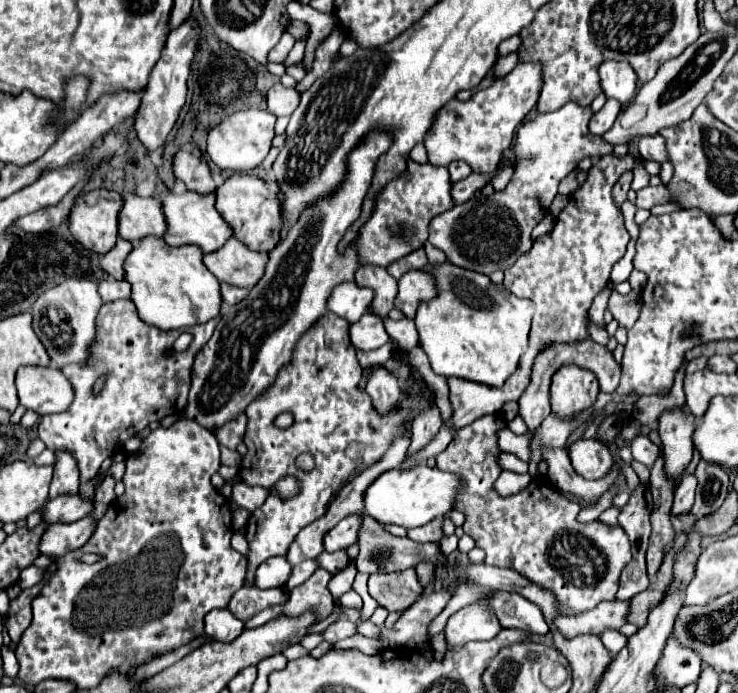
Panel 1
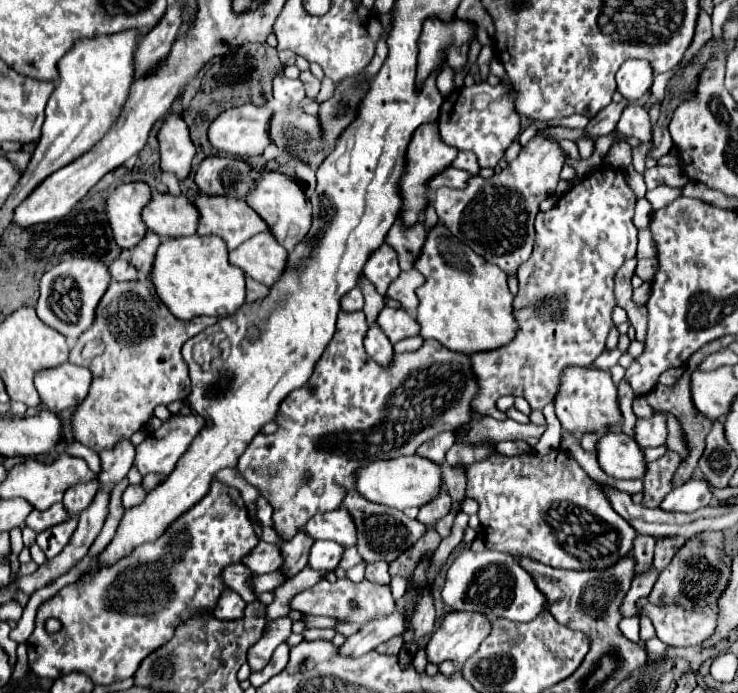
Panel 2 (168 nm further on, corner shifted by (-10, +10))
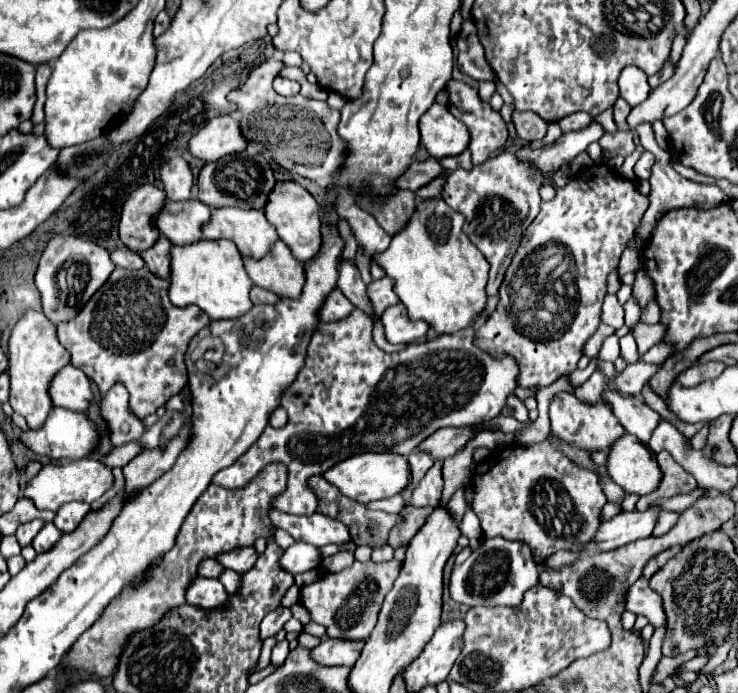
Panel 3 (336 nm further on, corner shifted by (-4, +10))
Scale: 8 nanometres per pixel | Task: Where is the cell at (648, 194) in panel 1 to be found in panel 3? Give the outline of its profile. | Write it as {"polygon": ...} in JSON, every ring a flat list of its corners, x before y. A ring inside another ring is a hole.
{"polygon":[[644,152,640,156,640,160,634,166,634,174,638,180,648,180,652,174,652,166,654,166,654,156,650,152]]}

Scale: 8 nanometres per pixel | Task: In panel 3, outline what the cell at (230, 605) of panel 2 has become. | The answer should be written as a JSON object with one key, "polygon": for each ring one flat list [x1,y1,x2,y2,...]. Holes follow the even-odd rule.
{"polygon":[[200,576,190,584,186,592,186,602,204,610,222,608,224,604,228,604,228,598,230,596,224,590,220,580,210,580,210,578,200,578]]}

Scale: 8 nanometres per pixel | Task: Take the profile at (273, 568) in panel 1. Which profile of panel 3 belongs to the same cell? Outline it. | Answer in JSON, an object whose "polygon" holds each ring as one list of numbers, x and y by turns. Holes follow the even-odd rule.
{"polygon":[[246,546,246,548,234,548,232,552,224,554,224,556,218,556,220,564,224,564,224,568,230,568,230,570,236,570,240,574,248,572,256,560,258,560,258,552,254,546]]}

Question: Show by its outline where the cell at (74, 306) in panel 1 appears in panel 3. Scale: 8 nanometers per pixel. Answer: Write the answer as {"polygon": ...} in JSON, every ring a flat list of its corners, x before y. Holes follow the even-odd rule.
{"polygon":[[54,236,46,244,36,270,36,286,42,296,44,316,48,316,52,324,76,318,80,308,84,308,84,304,92,298,92,294,100,288,100,284,108,280,112,270,114,264,110,260,110,254,98,244,74,236]]}

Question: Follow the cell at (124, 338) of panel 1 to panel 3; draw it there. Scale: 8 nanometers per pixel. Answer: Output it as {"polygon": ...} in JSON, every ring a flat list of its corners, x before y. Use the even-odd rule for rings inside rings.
{"polygon":[[116,268,104,282,104,286,80,310,80,316,76,316,76,320,70,320,68,324,58,326,58,340,70,352,70,364,84,370,102,396,106,396,114,384,122,384,130,394,130,412,136,418,146,418,154,414,158,406,164,406,172,396,176,396,184,388,184,384,188,384,184,352,192,336,196,336,208,322,210,318,196,306,172,306,168,300,168,280,152,276,148,268,142,268,138,272]]}

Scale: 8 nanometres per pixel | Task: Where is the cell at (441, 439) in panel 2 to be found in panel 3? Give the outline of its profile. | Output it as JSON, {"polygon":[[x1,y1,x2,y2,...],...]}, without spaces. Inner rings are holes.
{"polygon":[[416,450,416,452,412,452,412,454,408,456,408,464,410,464,410,468,412,468,412,488,414,488,416,482,432,468,434,460,432,460,432,456,430,456,428,452]]}

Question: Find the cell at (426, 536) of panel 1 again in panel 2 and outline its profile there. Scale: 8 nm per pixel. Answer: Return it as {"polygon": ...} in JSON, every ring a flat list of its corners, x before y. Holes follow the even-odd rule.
{"polygon":[[442,490,442,492,438,492,438,496,430,504,426,504,426,506,420,508,420,512,418,512,416,518,422,524,430,526,430,524,436,524,440,518,444,518,448,514,448,510,450,510,450,496]]}

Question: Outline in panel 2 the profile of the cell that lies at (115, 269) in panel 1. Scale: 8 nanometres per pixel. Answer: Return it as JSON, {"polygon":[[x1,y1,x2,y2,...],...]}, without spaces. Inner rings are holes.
{"polygon":[[148,232,146,238,136,246,132,248,132,258,130,262,140,270,144,272,144,276,150,276,150,268,152,268,152,262,154,262,154,252,158,250,158,244,160,244,160,236,154,234,154,232]]}

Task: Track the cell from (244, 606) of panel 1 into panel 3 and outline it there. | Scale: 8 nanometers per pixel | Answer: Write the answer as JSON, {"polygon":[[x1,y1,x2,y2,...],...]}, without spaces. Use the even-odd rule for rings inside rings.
{"polygon":[[204,560,202,564,200,564,200,572,198,572,198,576,204,576,204,578,220,578,220,574,222,574,222,564,218,562,218,560]]}

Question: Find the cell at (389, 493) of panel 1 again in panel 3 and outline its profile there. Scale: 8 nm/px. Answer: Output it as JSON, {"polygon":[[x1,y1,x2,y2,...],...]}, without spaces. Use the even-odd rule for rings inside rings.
{"polygon":[[360,454,360,456,352,456,340,464,336,464,336,468,330,468,328,472,324,472,324,478,334,484,344,496,360,502,360,504,368,504,374,500,382,500,382,498,390,498,396,494,406,494,410,488,410,466,408,460,404,456,396,456,396,454]]}

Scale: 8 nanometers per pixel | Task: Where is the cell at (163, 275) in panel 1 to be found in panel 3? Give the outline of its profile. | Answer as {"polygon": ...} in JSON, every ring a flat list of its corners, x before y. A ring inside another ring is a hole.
{"polygon":[[198,240,184,246,172,246,168,280,168,298,174,306,184,308,194,304,212,320,238,318,252,308,252,302,248,300,252,280,242,266,242,256,236,244,228,240]]}

